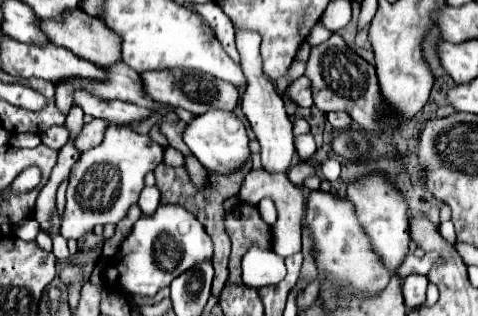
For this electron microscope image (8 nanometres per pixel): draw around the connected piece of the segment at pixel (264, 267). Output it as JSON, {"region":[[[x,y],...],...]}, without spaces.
{"region":[[[253,244],[243,256],[243,284],[247,288],[261,288],[267,284],[279,284],[285,276],[283,258],[271,248]]]}

